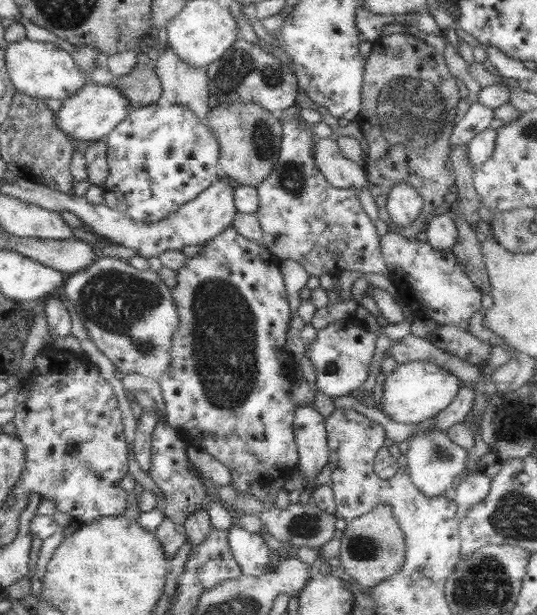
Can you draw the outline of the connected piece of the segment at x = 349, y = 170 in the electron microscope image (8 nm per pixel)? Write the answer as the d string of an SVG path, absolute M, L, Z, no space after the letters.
M330 138L325 139L315 139L314 142L314 161L316 162L316 167L319 172L323 174L323 178L331 184L333 187L337 188L352 188L354 189L365 189L367 185L367 172L363 167L363 164L349 161L344 159L338 151L338 146L336 141Z

